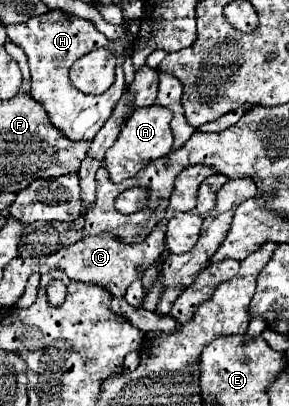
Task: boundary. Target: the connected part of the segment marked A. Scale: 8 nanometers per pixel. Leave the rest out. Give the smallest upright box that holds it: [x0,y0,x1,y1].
[105,105,173,183]

